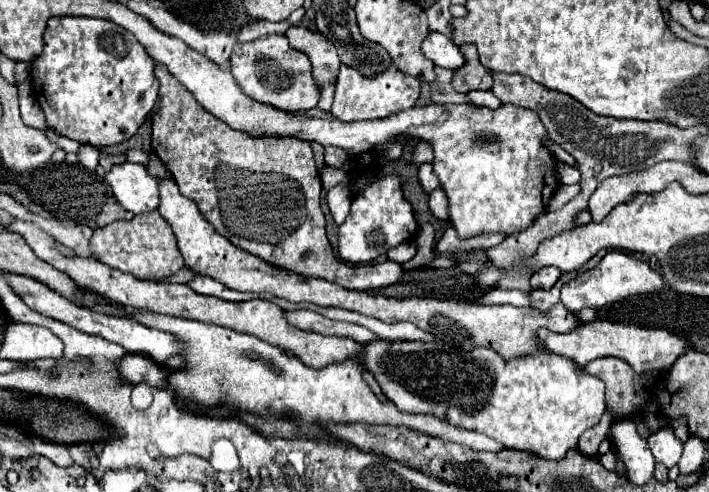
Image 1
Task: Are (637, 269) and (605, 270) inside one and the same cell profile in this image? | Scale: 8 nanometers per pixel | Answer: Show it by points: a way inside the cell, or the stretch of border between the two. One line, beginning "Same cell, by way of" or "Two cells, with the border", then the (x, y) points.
Same cell, by way of (606, 274)

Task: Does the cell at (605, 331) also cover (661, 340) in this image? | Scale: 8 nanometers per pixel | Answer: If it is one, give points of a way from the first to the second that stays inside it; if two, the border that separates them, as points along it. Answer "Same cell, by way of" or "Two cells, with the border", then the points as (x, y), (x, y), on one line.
Same cell, by way of (630, 346)

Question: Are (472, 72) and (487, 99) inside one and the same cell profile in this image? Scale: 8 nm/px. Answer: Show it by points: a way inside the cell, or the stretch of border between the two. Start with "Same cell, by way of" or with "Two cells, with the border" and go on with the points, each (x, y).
Two cells, with the border (465, 94), (473, 90), (491, 90)

